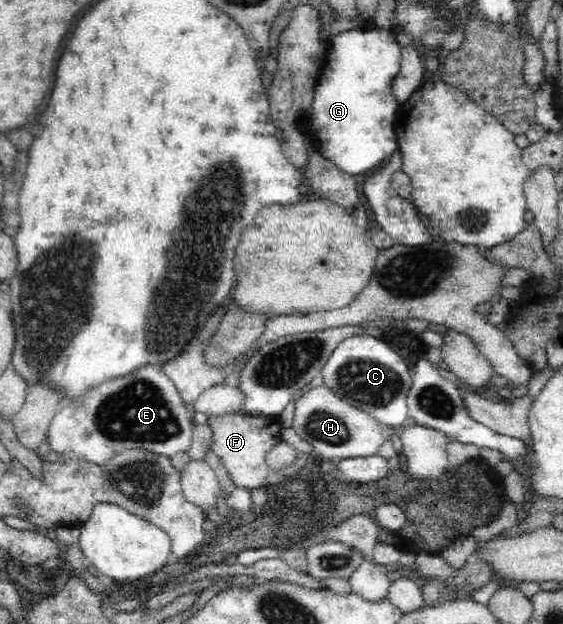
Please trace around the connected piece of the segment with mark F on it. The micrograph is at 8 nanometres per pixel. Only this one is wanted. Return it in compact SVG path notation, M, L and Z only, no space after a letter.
M239 411L208 416L207 424L211 428L212 453L219 458L238 489L245 492L252 488L266 487L267 454L269 454L269 450L273 450L279 442L282 442L283 422L281 415L253 416L245 411Z

